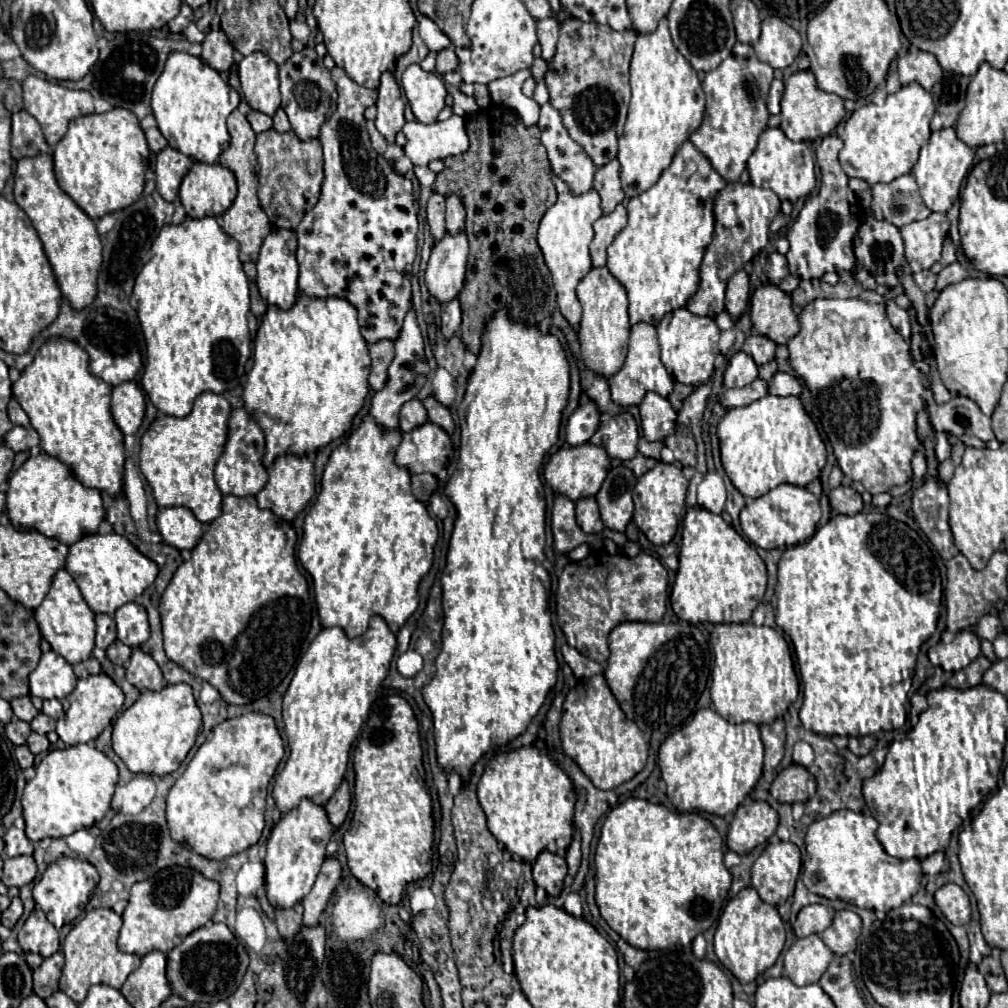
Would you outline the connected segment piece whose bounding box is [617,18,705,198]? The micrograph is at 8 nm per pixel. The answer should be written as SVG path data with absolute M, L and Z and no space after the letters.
M665 18L655 32L637 36L631 60L631 92L629 116L625 132L619 138L617 154L621 164L621 186L627 198L643 194L659 180L683 142L699 128L705 112L705 94L697 72L673 46Z

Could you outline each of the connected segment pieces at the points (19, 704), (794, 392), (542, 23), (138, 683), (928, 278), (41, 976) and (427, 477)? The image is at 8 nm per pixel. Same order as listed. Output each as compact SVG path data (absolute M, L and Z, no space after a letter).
M19 696L19 698L11 700L11 708L13 708L13 714L19 720L25 720L25 722L31 722L37 716L37 710L31 704L31 698L29 696Z
M775 372L773 378L769 380L769 394L775 396L799 396L801 386L795 376L785 374L785 372Z
M547 18L547 20L537 20L537 36L539 36L539 44L543 48L543 58L549 60L555 54L555 44L557 44L557 36L559 36L559 22L555 18Z
M133 650L131 660L125 666L125 672L127 672L127 680L139 690L159 692L165 686L165 680L157 662L141 650Z
M923 270L923 272L915 272L913 274L917 286L923 290L923 292L931 292L935 288L935 274L931 270Z
M57 952L45 958L43 964L33 972L33 992L39 998L47 1000L47 996L51 996L57 990L61 968L63 968L63 954Z
M417 474L417 476L411 476L411 488L413 488L413 496L427 504L431 494L435 492L437 488L437 478L433 474Z

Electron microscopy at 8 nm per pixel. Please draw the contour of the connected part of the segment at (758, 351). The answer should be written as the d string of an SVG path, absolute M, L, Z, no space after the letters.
M749 336L745 340L745 346L743 346L743 352L747 352L757 366L761 364L767 364L775 358L775 342L765 338L765 336Z

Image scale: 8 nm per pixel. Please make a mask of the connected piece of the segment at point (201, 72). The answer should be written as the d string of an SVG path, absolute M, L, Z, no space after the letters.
M173 52L167 58L165 70L153 88L153 116L169 146L185 156L215 164L223 150L229 146L229 132L225 126L227 116L237 108L239 94L201 58L187 52Z

